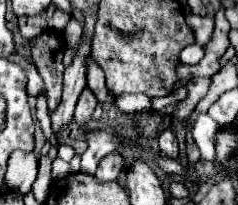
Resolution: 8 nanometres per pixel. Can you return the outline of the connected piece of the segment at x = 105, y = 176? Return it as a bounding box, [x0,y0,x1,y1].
[95,152,129,182]

